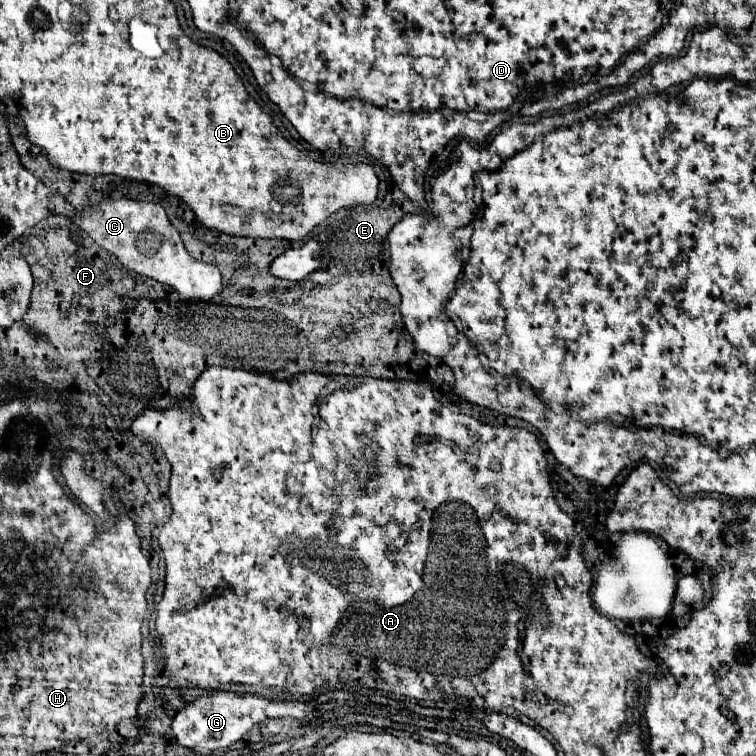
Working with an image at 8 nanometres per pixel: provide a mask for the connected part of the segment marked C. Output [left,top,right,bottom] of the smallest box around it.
[78,200,222,300]

